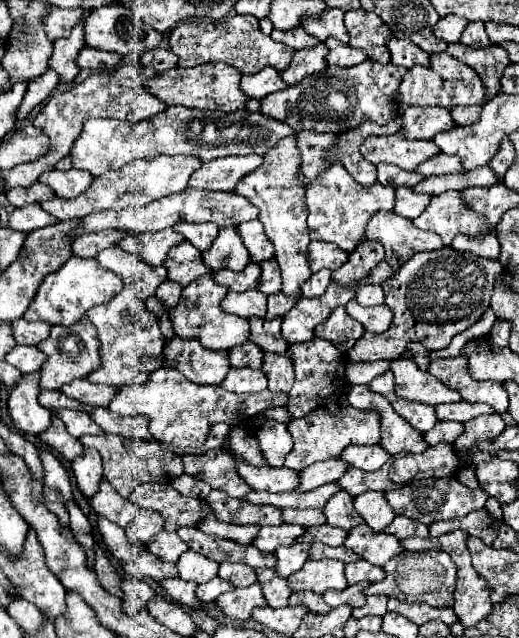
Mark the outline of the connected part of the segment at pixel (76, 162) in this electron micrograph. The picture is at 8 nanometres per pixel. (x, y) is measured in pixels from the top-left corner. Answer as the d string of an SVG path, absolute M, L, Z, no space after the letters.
M167 106L161 114L141 120L87 120L79 138L71 148L71 160L75 168L89 170L93 176L101 176L109 170L117 170L137 158L153 154L193 154L201 162L209 162L223 156L265 156L279 144L281 138L293 136L295 130L275 118L261 112L235 110L229 114L217 110L191 110L185 106Z

